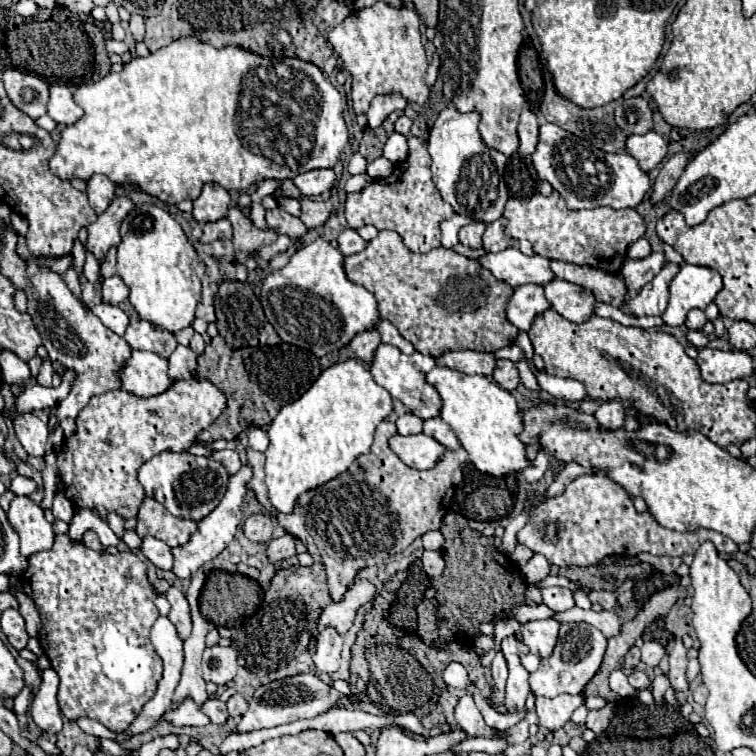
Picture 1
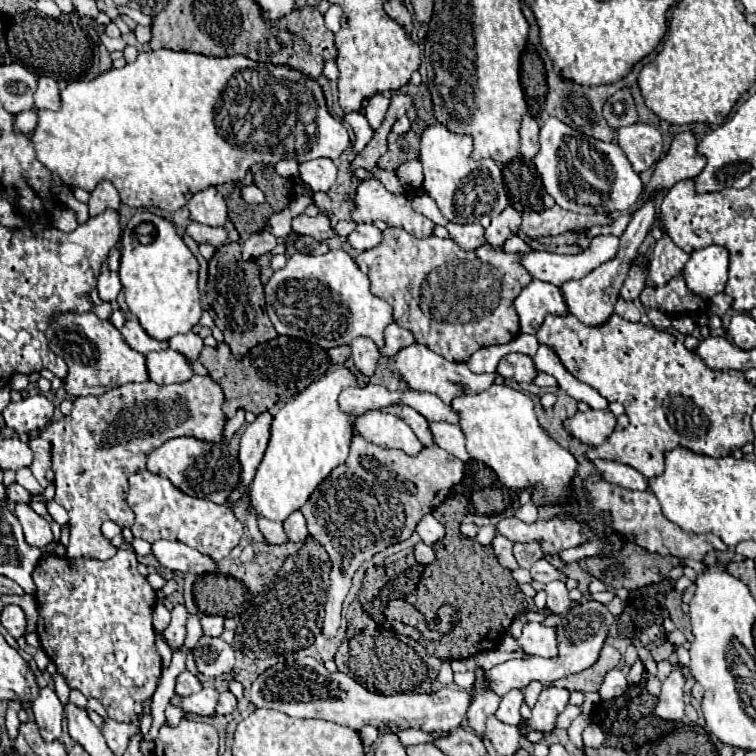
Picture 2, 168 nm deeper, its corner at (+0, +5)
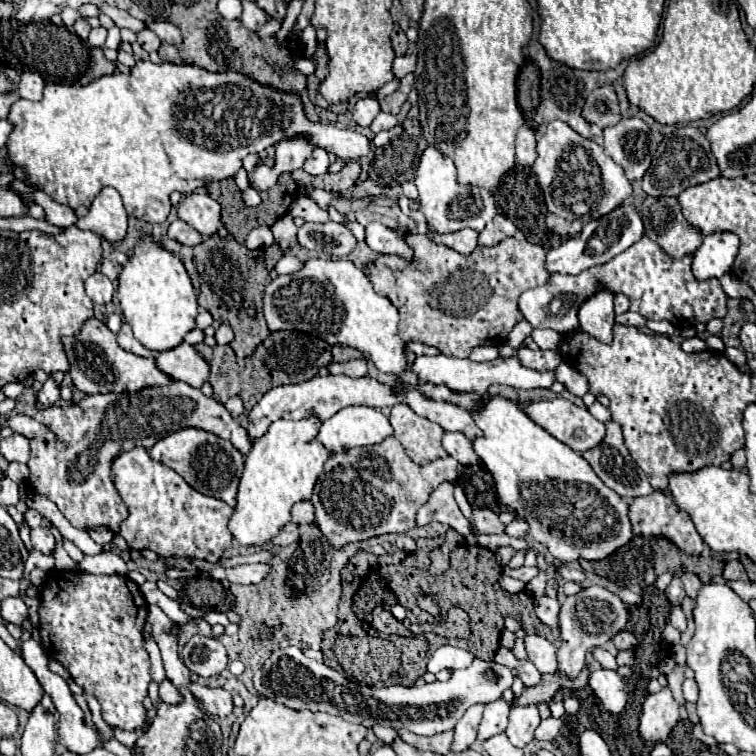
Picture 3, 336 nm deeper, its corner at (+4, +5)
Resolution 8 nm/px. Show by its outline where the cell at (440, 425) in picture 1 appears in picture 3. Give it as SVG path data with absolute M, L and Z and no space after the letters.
M445 433L443 447L461 465L473 465L479 459L475 449L473 449L473 441L465 439L465 435L461 435L461 433Z

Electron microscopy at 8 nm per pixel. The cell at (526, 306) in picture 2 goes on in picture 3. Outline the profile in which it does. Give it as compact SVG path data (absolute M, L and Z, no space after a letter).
M643 235L637 243L633 243L627 251L623 251L609 263L589 267L579 275L551 275L545 285L525 291L519 297L519 307L533 327L571 335L579 331L577 309L601 289L609 289L613 295L627 295L631 301L631 311L637 311L645 319L653 321L665 319L677 329L695 327L695 323L707 323L715 317L723 319L727 313L727 295L719 279L697 281L691 271L691 255L673 259L647 235Z

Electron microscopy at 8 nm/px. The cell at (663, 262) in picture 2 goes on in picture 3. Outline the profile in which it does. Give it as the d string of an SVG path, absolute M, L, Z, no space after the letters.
M647 197L641 207L641 217L645 235L677 259L697 251L703 243L703 233L683 217L677 197Z

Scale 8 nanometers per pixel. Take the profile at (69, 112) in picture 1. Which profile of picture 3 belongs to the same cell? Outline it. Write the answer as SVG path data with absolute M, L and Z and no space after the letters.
M27 71L27 73L21 73L21 79L19 79L19 95L23 99L29 99L29 101L37 101L41 99L43 95L43 79L41 75L33 73L33 71Z

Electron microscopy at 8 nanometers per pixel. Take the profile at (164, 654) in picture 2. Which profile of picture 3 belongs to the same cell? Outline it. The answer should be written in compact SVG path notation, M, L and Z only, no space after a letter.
M191 683L191 691L193 691L193 695L197 695L197 699L203 703L207 713L213 715L213 717L225 717L225 715L229 715L233 711L231 693L221 689L221 687L211 689L211 687Z

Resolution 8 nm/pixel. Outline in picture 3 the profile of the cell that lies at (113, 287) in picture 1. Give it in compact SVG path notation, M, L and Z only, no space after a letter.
M95 271L87 281L85 281L85 293L91 297L93 303L99 303L99 305L105 305L111 301L113 293L115 293L115 287L113 283L101 273L101 271Z

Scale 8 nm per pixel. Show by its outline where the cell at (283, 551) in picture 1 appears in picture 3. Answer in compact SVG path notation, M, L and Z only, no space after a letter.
M299 501L293 505L293 521L297 525L301 523L313 523L313 517L315 517L315 507L311 501Z

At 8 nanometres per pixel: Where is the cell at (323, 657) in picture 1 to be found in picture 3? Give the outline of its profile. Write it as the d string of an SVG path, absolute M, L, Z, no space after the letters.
M387 437L377 445L355 447L341 455L331 455L323 465L323 473L319 475L311 497L315 505L315 523L333 547L343 547L349 541L363 541L381 533L407 533L415 527L415 513L429 499L429 493L439 483L457 479L457 467L459 463L453 457L437 459L425 467L419 467L405 455L405 449L401 447L401 443L397 443L395 437Z

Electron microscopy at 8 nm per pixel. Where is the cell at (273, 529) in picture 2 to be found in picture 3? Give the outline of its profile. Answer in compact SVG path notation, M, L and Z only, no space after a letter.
M287 523L281 531L281 535L277 535L277 539L273 539L273 545L287 547L295 541L299 541L299 527L297 527L297 523Z

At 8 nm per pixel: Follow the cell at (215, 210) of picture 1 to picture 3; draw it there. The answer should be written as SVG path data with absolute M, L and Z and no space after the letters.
M191 193L177 207L179 219L197 229L201 235L213 235L213 231L221 227L219 211L219 203L207 193Z

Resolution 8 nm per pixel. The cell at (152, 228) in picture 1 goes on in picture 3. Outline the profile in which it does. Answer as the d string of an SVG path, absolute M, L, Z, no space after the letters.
M143 237L129 263L123 267L119 275L117 297L123 317L131 325L135 339L155 353L177 347L183 337L195 329L197 295L191 279L183 263L151 237Z

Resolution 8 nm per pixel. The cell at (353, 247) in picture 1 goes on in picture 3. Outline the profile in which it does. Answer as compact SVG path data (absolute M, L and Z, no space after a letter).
M369 223L367 227L367 245L383 255L397 255L407 261L413 261L413 249L407 245L407 241L393 229L381 225L381 223Z

